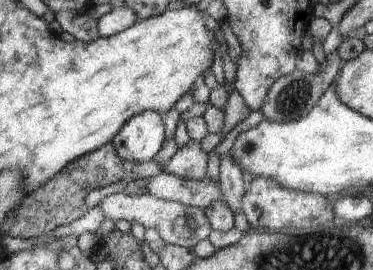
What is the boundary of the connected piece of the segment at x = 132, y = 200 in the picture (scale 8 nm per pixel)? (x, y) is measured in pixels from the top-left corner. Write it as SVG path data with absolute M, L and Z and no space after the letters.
M116 193L101 199L98 205L102 207L104 216L108 220L116 223L123 218L131 223L134 221L139 222L146 229L148 227L155 228L169 245L178 245L185 248L188 248L188 246L194 247L200 240L208 238L208 235L212 232L210 221L203 209L183 205L176 201L157 199L150 194L130 196Z

